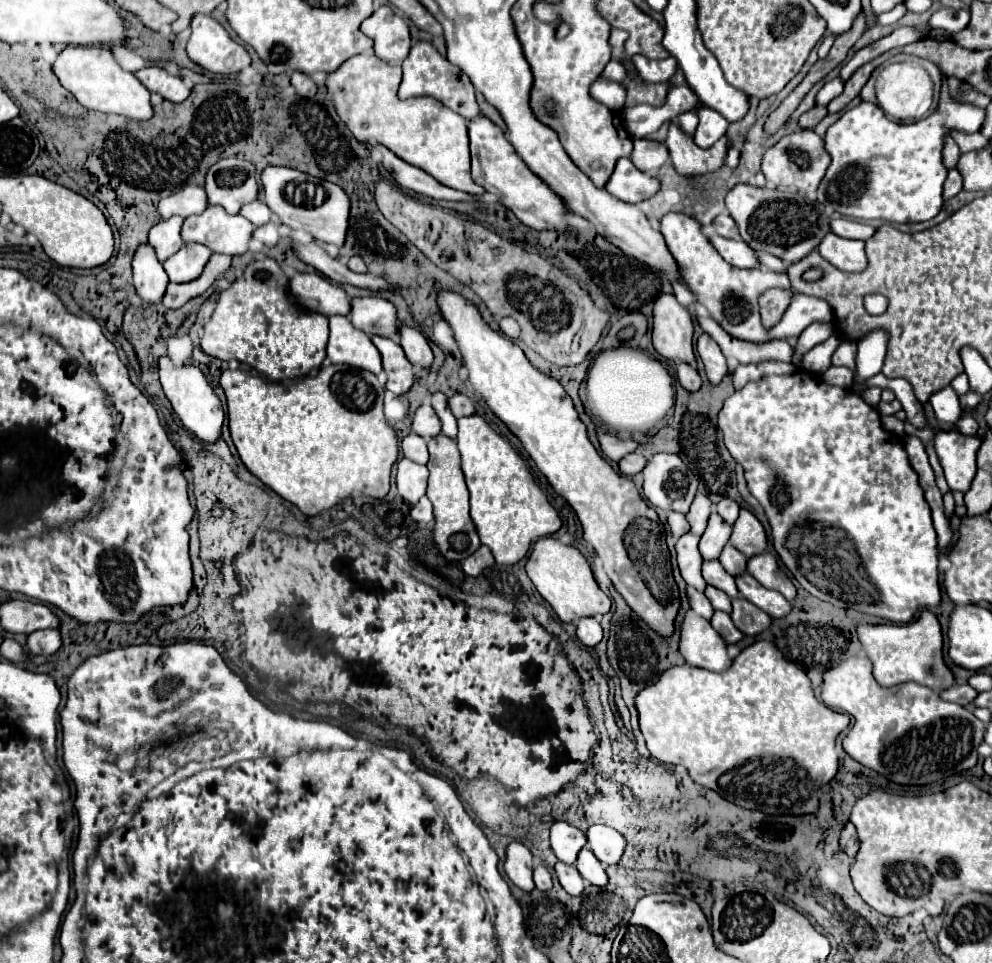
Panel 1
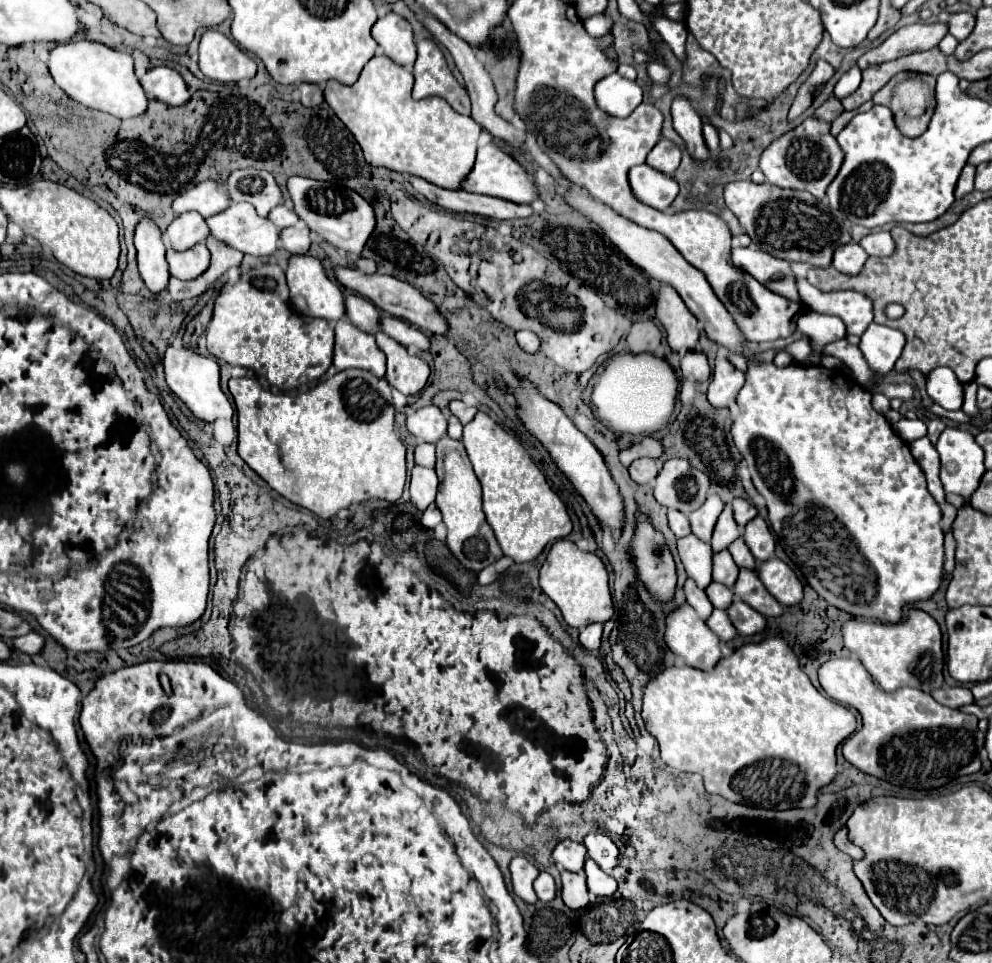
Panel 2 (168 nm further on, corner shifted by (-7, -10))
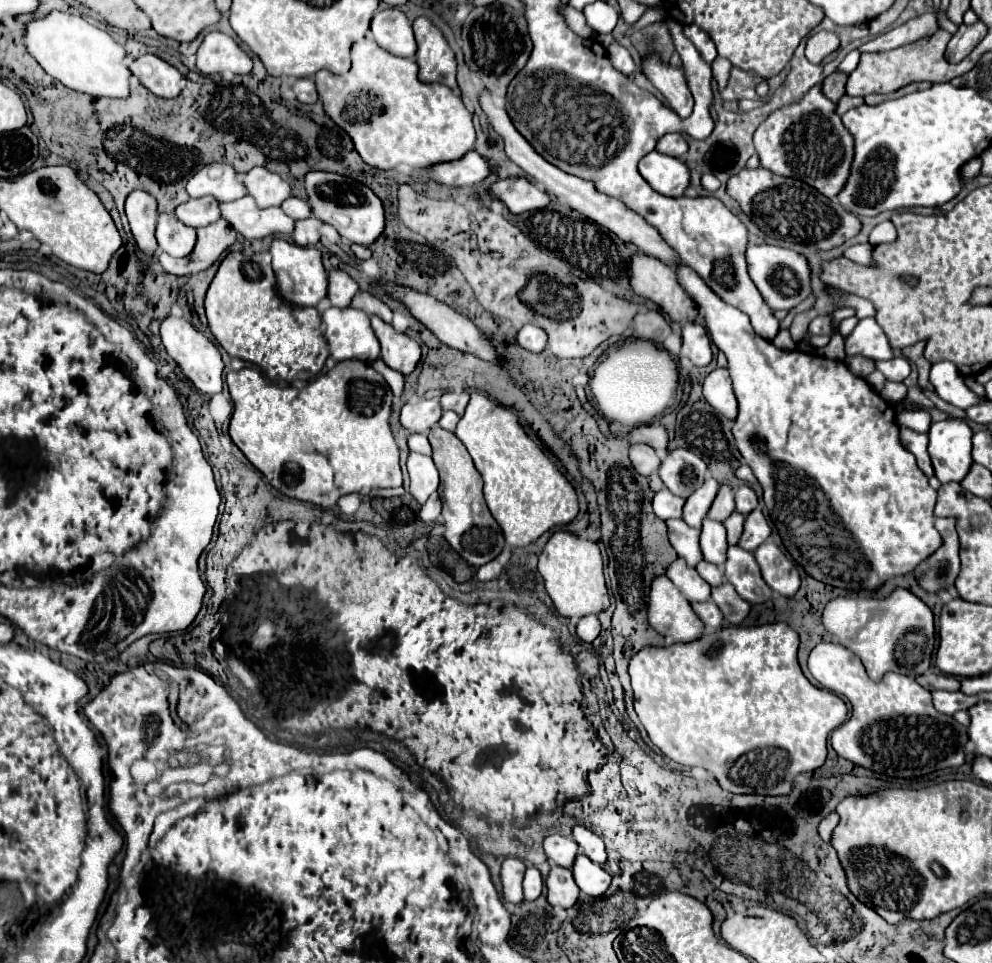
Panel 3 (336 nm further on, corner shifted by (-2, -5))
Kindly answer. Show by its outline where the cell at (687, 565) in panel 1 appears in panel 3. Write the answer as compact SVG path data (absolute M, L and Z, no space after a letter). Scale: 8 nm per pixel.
M670 519L666 521L666 525L668 525L668 539L676 549L678 557L686 559L690 567L696 567L696 563L704 559L698 545L700 531L694 527L688 527L682 519Z

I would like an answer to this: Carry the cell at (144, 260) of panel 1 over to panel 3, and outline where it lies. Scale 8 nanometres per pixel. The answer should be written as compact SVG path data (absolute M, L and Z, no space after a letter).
M132 191L126 199L126 217L130 221L130 229L138 249L148 257L156 257L158 253L158 243L154 237L158 221L156 199L146 191Z

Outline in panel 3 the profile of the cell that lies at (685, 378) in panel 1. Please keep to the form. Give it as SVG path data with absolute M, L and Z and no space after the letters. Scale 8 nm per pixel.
M684 323L682 325L682 351L680 355L688 357L696 367L706 367L712 361L710 337L706 329L698 323Z

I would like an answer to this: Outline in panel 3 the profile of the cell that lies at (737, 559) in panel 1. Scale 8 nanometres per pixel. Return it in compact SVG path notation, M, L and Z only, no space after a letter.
M732 513L724 527L726 527L726 533L728 533L728 545L736 545L740 541L740 535L742 535L742 525L744 525L744 517L740 513Z

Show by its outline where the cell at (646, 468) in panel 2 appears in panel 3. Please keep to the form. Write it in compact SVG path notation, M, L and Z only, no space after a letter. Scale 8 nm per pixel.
M644 443L630 447L630 461L632 461L634 471L644 475L644 477L652 475L660 467L660 459L654 453L654 449L650 445L644 445Z

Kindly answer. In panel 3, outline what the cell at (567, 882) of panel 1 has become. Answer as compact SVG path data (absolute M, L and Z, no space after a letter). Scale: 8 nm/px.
M552 867L550 875L546 879L546 889L548 889L548 903L552 907L572 907L578 901L580 889L574 883L572 871L564 867Z

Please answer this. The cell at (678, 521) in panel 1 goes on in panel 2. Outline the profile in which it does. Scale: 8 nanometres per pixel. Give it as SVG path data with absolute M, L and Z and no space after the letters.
M673 508L673 510L669 510L667 518L669 518L669 528L671 528L671 532L673 532L677 538L683 538L683 536L691 534L689 520L687 520L687 516L685 516L683 512L679 512L679 510Z

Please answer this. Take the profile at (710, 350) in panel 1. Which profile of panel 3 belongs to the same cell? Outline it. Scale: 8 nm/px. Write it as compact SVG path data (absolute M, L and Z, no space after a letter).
M716 367L706 379L704 379L704 385L702 385L702 391L704 391L704 399L716 409L720 411L722 415L734 419L736 417L736 397L734 397L734 391L732 391L732 381L730 381L730 373L728 369L722 369L722 367Z

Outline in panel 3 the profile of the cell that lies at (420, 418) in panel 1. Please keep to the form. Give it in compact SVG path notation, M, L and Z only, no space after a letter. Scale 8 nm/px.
M422 399L418 403L406 403L400 411L400 423L410 433L428 433L432 427L438 425L442 417L440 403L436 399Z

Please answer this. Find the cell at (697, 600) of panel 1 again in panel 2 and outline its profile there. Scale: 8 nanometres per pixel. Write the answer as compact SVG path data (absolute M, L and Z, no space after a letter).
M687 578L687 582L685 582L683 590L685 590L687 602L689 602L689 604L691 604L691 606L697 610L697 614L699 614L703 620L707 620L707 618L711 616L713 604L709 602L709 598L707 598L705 590L697 588L697 586L695 586L695 582L691 582L691 578Z

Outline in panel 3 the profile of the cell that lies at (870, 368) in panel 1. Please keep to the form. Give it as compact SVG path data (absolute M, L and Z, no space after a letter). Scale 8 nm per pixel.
M874 317L862 319L856 325L856 329L850 333L850 337L846 337L846 357L854 357L854 355L870 357L874 361L894 357L890 341L886 333L882 333L882 327L876 325Z

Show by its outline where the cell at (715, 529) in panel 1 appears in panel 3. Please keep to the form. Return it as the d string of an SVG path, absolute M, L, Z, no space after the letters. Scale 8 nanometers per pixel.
M722 485L710 511L708 511L708 517L712 521L718 521L718 523L724 523L726 517L730 517L730 513L734 513L734 493L728 485Z

